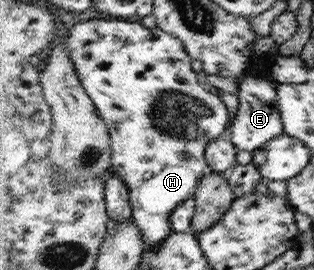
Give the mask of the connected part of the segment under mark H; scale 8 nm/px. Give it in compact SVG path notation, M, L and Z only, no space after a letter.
M94 18L73 26L67 43L77 73L108 123L114 149L113 171L121 174L131 188L134 220L143 230L146 252L157 249L175 232L172 215L179 204L196 198L199 183L210 167L206 157L208 145L227 133L229 107L193 71L194 59L181 38L158 25L149 28L138 19Z

